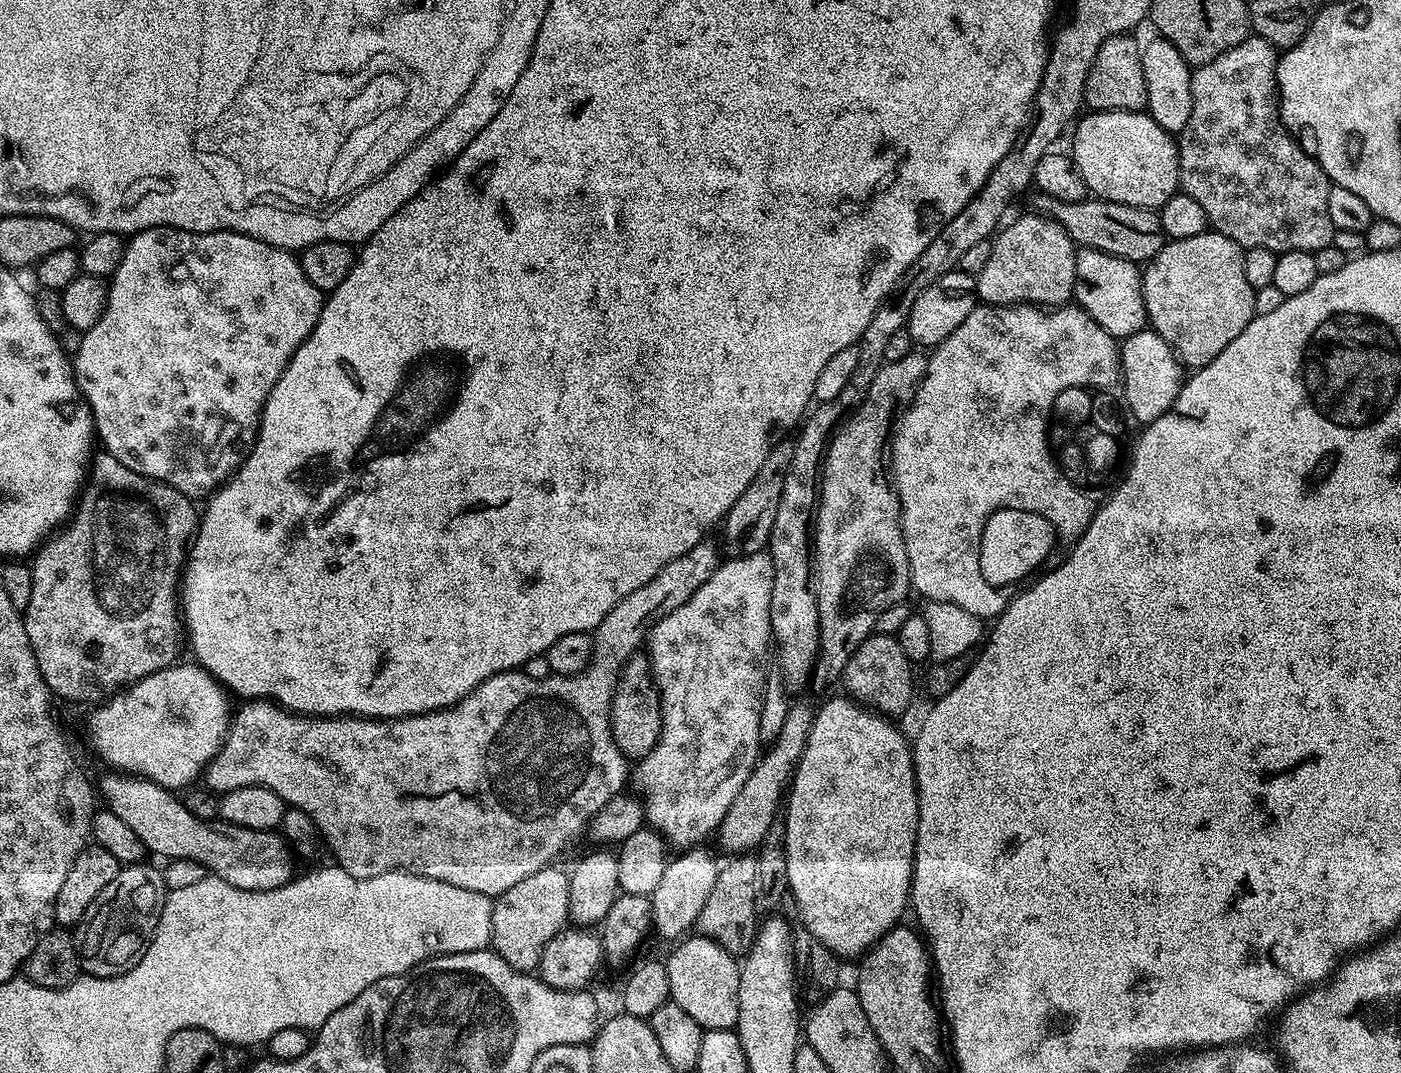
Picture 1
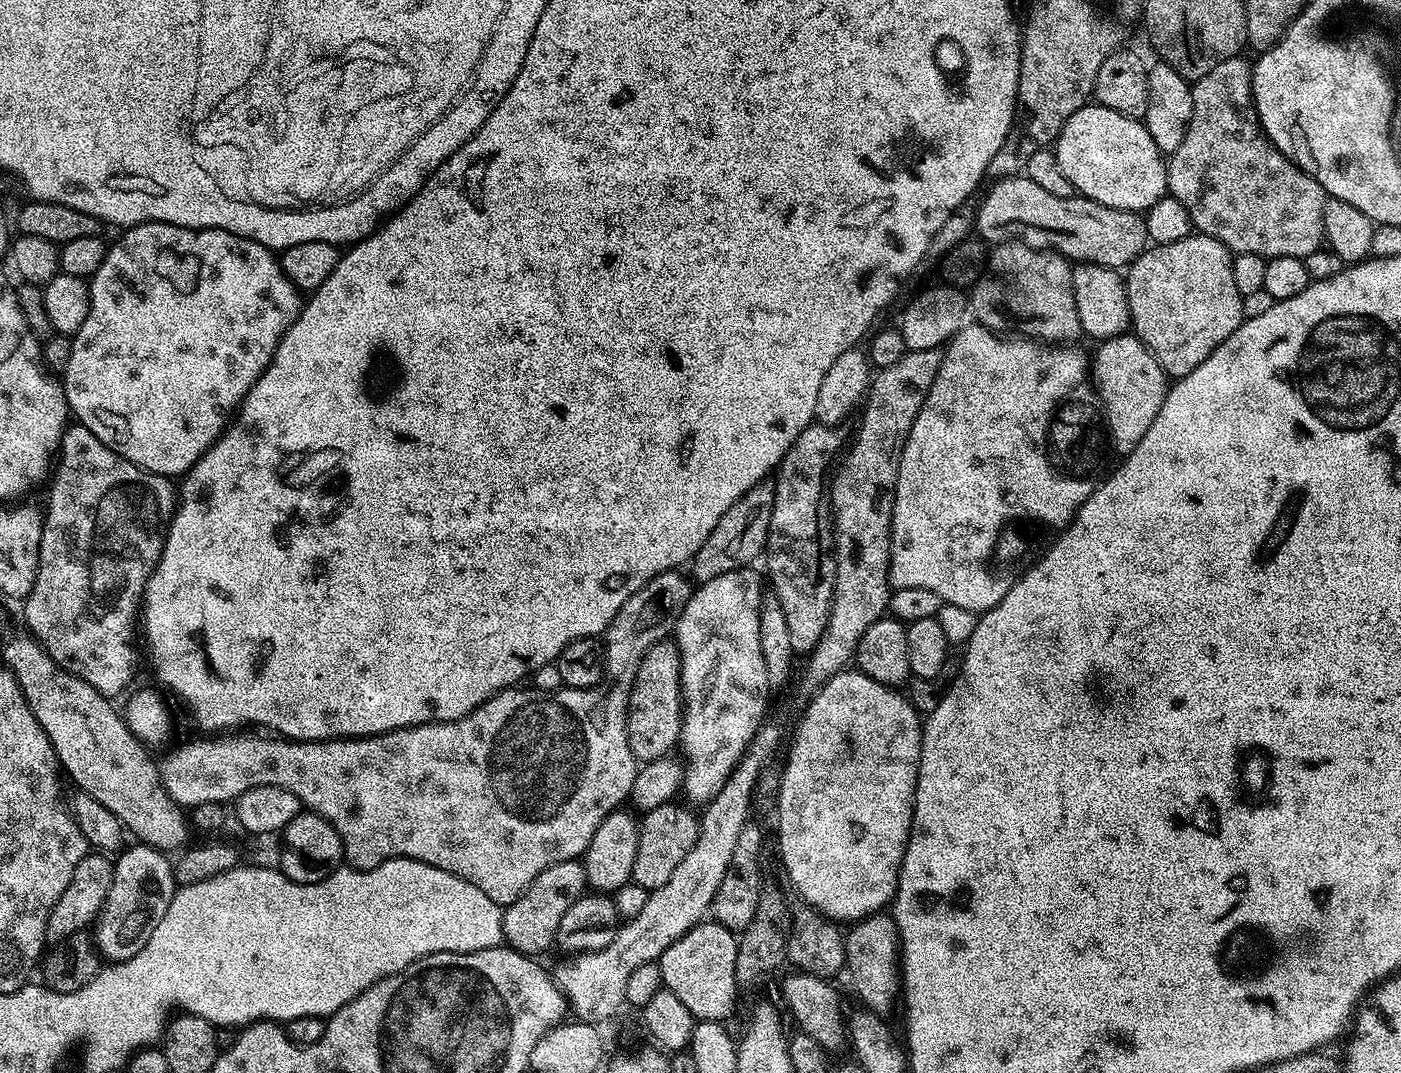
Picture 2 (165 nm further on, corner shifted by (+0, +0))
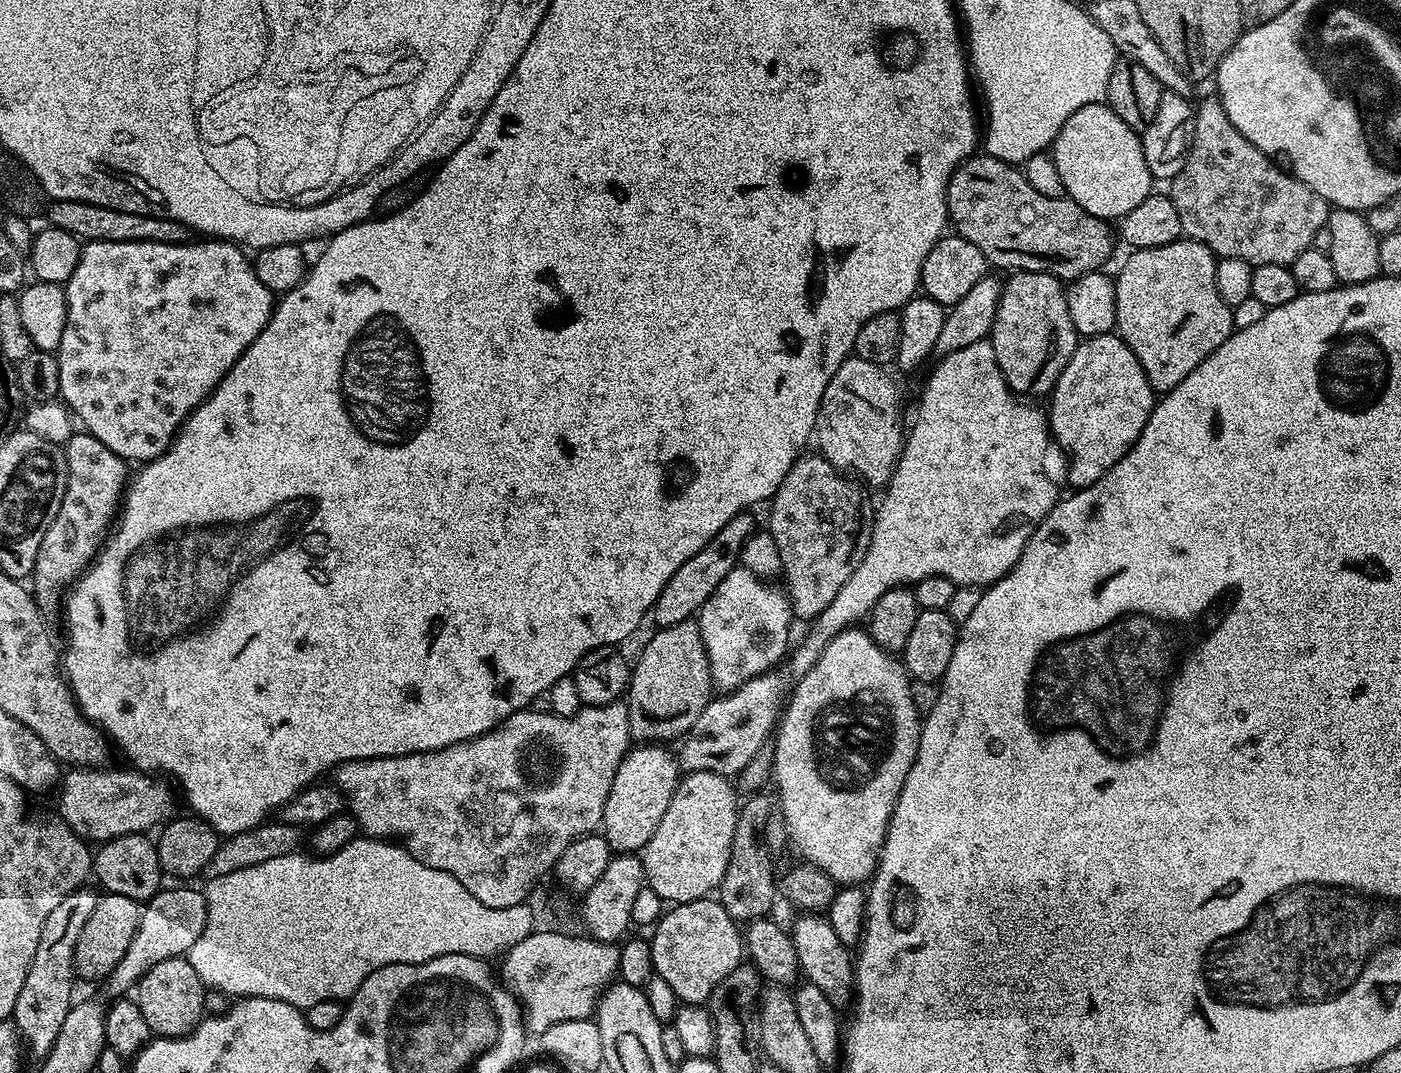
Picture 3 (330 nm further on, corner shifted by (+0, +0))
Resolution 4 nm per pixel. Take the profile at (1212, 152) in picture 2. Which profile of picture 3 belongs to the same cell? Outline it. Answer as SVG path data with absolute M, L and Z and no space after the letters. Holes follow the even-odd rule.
M1218 98L1204 100L1195 105L1196 121L1192 144L1182 170L1167 185L1166 195L1174 202L1178 218L1182 222L1182 233L1189 240L1202 242L1219 258L1242 258L1251 264L1291 265L1302 250L1313 247L1316 235L1325 231L1330 205L1310 186L1306 186L1291 171L1279 168L1269 153L1258 150L1230 122L1222 102Z

